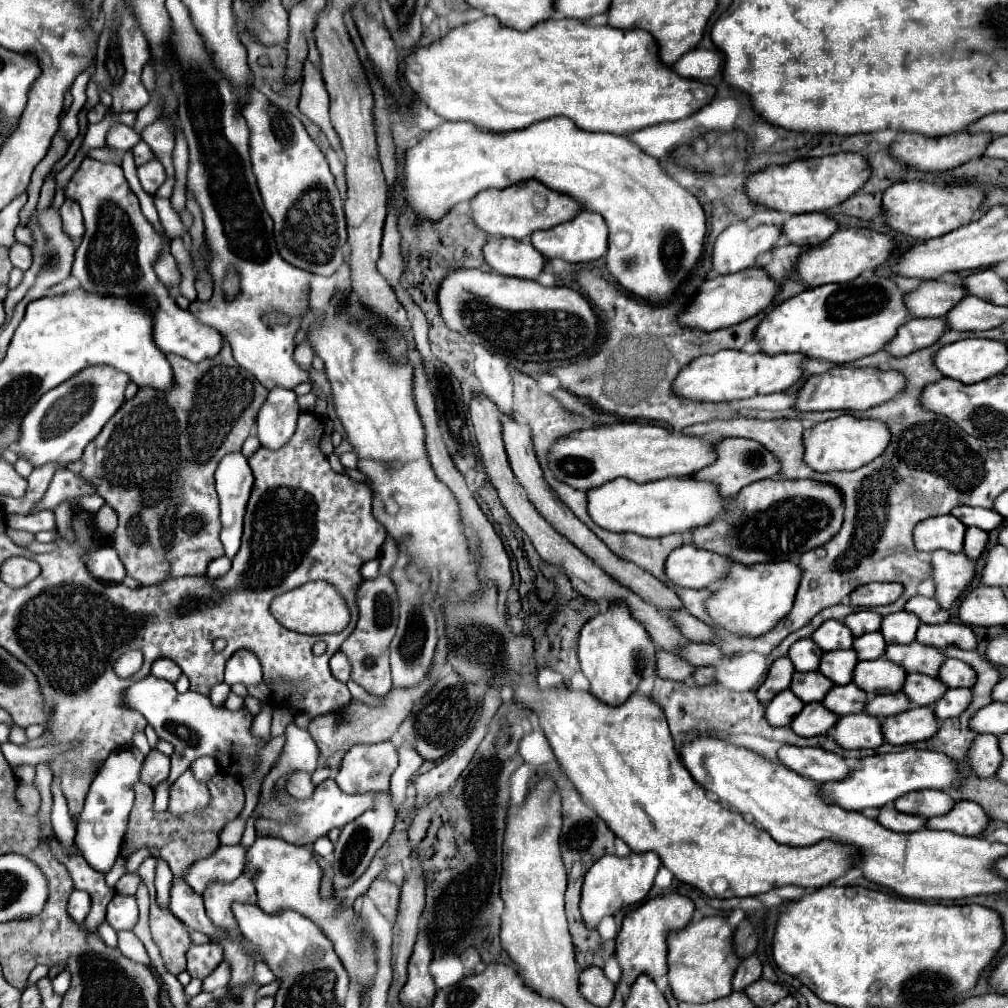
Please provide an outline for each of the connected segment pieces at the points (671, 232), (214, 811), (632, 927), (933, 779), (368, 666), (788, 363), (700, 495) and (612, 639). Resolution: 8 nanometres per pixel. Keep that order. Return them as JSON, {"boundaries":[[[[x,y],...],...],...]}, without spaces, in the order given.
{"boundaries":[[[[555,117],[527,127],[527,131],[513,131],[513,135],[483,135],[471,123],[443,123],[427,133],[419,143],[405,151],[403,167],[403,197],[407,207],[419,219],[437,221],[453,205],[473,199],[483,189],[503,189],[523,179],[539,179],[543,185],[567,193],[585,209],[603,215],[609,227],[609,273],[629,291],[651,303],[667,301],[697,263],[705,239],[705,213],[697,197],[673,181],[655,157],[645,155],[637,145],[621,135],[579,131],[571,119]]],[[[217,773],[215,779],[209,781],[209,791],[211,791],[211,803],[209,803],[205,815],[175,817],[169,811],[155,813],[153,811],[153,789],[139,781],[135,785],[135,795],[137,795],[135,807],[131,811],[129,829],[125,833],[125,843],[129,845],[129,849],[137,851],[141,847],[149,847],[153,857],[163,857],[169,863],[175,877],[187,873],[195,861],[201,861],[201,859],[213,855],[221,845],[219,831],[241,813],[241,809],[245,805],[245,795],[243,795],[243,787],[241,787],[239,779],[235,779],[227,773]]],[[[677,893],[663,895],[653,901],[649,899],[637,909],[633,909],[625,917],[623,927],[615,939],[617,941],[615,957],[621,967],[621,981],[627,985],[633,985],[639,975],[649,975],[653,981],[665,975],[667,973],[667,935],[671,931],[683,929],[691,921],[693,911],[695,911],[693,901]]],[[[905,749],[899,753],[883,753],[871,755],[861,759],[861,767],[853,769],[841,781],[829,781],[821,785],[821,795],[827,803],[837,803],[847,811],[863,811],[863,809],[879,809],[887,803],[893,803],[899,795],[921,791],[921,789],[939,789],[951,791],[959,783],[959,769],[951,759],[943,753],[935,751],[919,751],[919,749]]],[[[379,575],[371,581],[363,581],[357,591],[359,621],[349,639],[343,643],[341,651],[351,661],[351,679],[359,683],[367,693],[375,697],[385,697],[393,689],[391,671],[389,671],[389,643],[395,637],[399,621],[399,599],[393,581],[387,575]]],[[[719,351],[715,355],[703,355],[685,365],[675,377],[671,389],[677,397],[703,401],[703,403],[719,403],[719,401],[735,401],[747,399],[755,395],[769,395],[789,389],[803,375],[801,361],[803,355],[763,355],[763,353],[743,353],[743,351]]],[[[619,477],[587,491],[587,513],[599,527],[617,533],[639,533],[643,537],[665,537],[711,523],[719,515],[719,509],[723,509],[723,503],[727,499],[719,499],[713,483],[691,477],[667,477],[643,485]]],[[[609,607],[607,613],[595,615],[587,621],[579,635],[579,663],[583,675],[589,679],[591,695],[607,705],[623,705],[637,689],[641,679],[655,673],[655,647],[641,623],[635,623],[623,607]]]]}

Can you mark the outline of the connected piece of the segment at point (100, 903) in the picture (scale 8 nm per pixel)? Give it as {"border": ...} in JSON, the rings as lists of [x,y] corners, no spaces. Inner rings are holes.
{"border":[[[53,837],[51,839],[51,851],[55,855],[55,859],[59,859],[59,863],[63,863],[73,879],[73,885],[75,889],[81,889],[81,891],[87,891],[93,899],[93,905],[91,905],[91,911],[87,915],[87,919],[83,921],[83,925],[91,931],[91,933],[97,933],[97,927],[105,921],[105,909],[109,905],[109,901],[115,897],[115,889],[107,887],[105,883],[105,873],[101,871],[95,871],[81,855],[79,847],[75,845],[75,851],[73,853],[67,853],[67,849],[63,847],[63,843]]]}

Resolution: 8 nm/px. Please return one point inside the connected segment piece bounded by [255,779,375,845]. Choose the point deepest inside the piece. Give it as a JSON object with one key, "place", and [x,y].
{"place":[328,807]}

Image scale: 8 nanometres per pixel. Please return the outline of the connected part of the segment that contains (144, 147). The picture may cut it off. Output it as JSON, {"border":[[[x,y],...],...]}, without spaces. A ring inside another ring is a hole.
{"border":[[[139,141],[139,143],[133,147],[133,155],[135,155],[135,163],[137,163],[137,165],[143,165],[143,163],[147,163],[149,159],[155,159],[153,151],[149,149],[149,145],[147,145],[145,141]]]}

